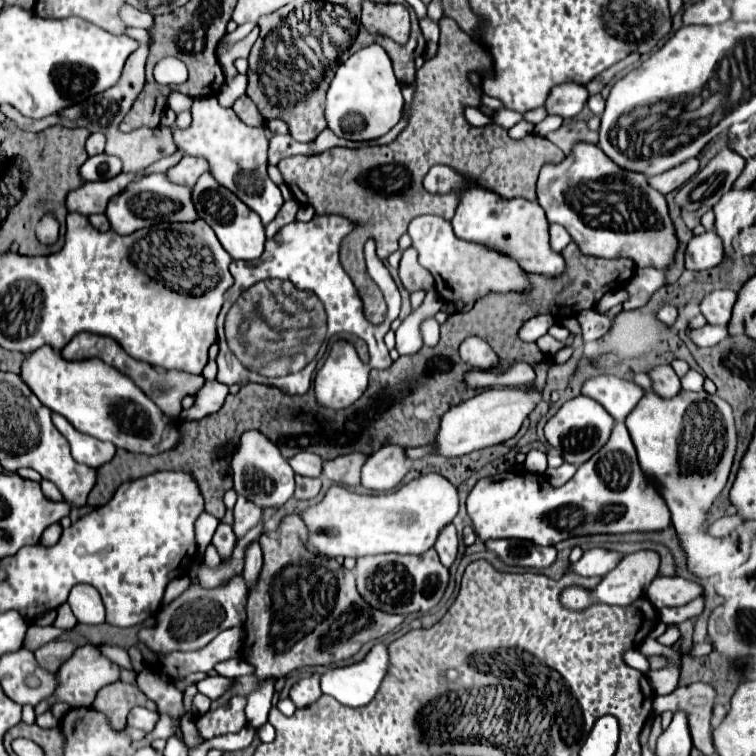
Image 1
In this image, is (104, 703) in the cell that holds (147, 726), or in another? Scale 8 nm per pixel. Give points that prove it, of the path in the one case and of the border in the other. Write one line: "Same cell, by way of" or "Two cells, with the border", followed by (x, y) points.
Two cells, with the border (126, 725), (127, 716), (130, 714), (130, 711), (134, 709), (135, 706), (142, 706), (152, 711), (156, 709)

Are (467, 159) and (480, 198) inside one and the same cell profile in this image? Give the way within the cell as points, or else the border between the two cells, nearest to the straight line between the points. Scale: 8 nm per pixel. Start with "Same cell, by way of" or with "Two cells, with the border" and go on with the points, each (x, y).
Two cells, with the border (440, 164), (452, 166), (461, 174), (470, 177), (474, 183), (479, 183), (482, 187), (495, 191), (500, 197), (508, 199)

